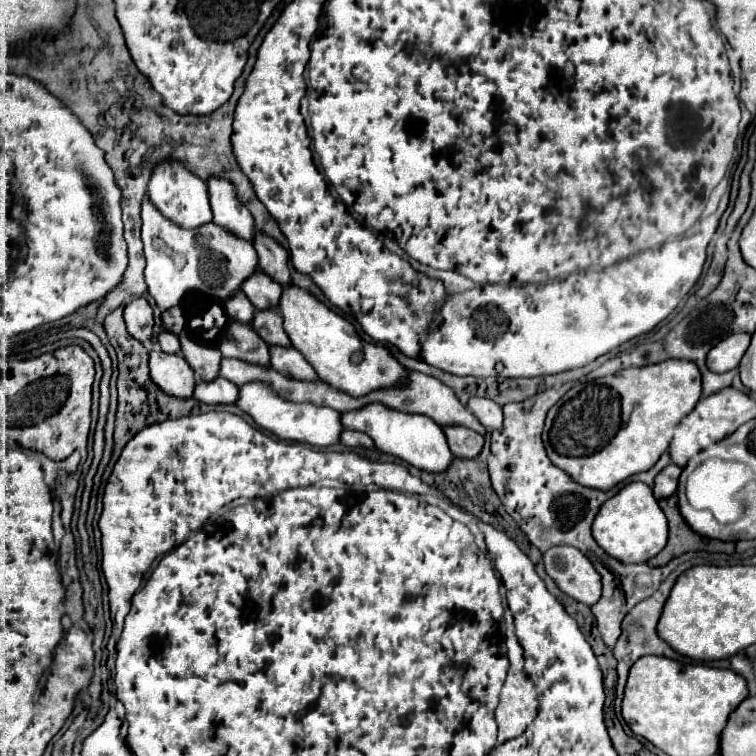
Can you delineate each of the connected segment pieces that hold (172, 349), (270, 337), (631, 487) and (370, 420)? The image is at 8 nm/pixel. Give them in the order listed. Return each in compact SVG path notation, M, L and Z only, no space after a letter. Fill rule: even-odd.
M161 329L161 333L157 335L157 341L159 341L159 345L161 345L161 351L165 351L165 353L179 353L177 335L175 335L175 333L169 333L169 331Z
M255 309L251 323L253 323L253 329L261 335L261 339L265 339L269 345L291 345L289 337L283 331L283 319L277 311Z
M629 483L609 501L605 501L593 521L593 539L597 545L621 563L647 563L667 543L667 519L645 483Z
M369 403L361 409L341 413L341 423L345 429L367 433L379 451L395 455L401 461L415 465L419 469L437 473L437 471L443 471L443 467L449 467L449 463L453 461L453 453L445 443L445 435L441 435L441 427L427 415L403 413L391 407L385 407L383 403Z

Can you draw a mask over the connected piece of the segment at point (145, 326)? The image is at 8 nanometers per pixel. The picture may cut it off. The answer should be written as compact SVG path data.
M135 295L129 301L129 305L125 305L123 317L127 323L127 331L141 343L149 345L151 329L153 329L153 311L151 311L151 305L147 303L147 299L143 295Z

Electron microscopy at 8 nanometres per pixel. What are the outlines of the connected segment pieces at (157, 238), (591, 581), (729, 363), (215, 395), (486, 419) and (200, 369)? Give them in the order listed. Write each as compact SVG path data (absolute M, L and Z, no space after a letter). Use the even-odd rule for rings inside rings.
M149 197L141 203L141 239L145 245L145 283L149 295L155 299L161 311L179 305L187 291L201 291L219 303L225 301L225 295L239 291L247 275L257 271L257 253L253 251L251 241L231 233L229 229L217 223L205 223L195 229L183 229L181 225L167 219Z
M555 545L543 553L547 575L557 587L585 605L597 603L601 597L601 577L589 565L589 559L571 545Z
M737 333L737 335L729 335L727 339L719 341L709 353L707 353L707 367L709 371L715 373L725 373L731 371L739 365L743 353L747 351L751 343L751 335L745 333Z
M215 377L213 381L197 381L193 395L203 403L235 403L237 401L237 387L225 379Z
M471 397L467 407L471 409L471 413L481 421L481 425L485 429L497 429L503 423L503 411L497 403L493 403L491 399L485 397Z
M185 331L179 333L179 343L181 355L195 371L195 379L213 379L213 375L217 375L221 351L217 351L215 343L199 343Z

